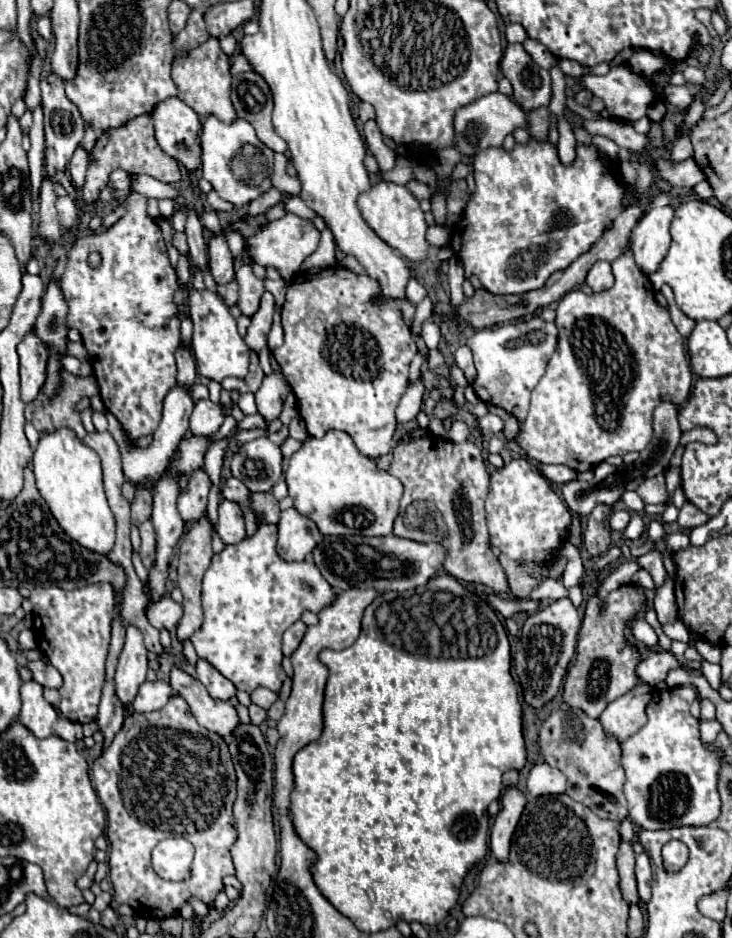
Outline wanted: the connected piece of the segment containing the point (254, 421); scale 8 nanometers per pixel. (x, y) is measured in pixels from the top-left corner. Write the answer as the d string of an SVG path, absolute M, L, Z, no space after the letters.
M254 414L254 416L246 416L240 424L238 424L238 428L242 428L242 430L249 430L255 428L266 428L268 426L268 422L260 416L260 414Z

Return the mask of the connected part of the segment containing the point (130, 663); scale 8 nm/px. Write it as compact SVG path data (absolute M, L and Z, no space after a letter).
M130 624L126 628L126 644L120 654L118 670L114 676L116 696L124 706L128 706L134 700L140 684L146 680L146 672L148 672L146 654L148 650L144 646L142 632Z

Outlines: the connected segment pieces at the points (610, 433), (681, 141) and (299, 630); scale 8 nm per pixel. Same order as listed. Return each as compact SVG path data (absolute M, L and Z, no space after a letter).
M630 250L622 252L612 262L612 272L614 272L616 282L614 282L614 286L610 290L606 290L606 292L592 292L592 294L584 294L582 290L572 290L572 292L568 292L560 300L560 304L556 308L556 326L560 330L560 336L558 336L558 358L552 358L548 362L546 374L542 376L540 384L532 390L530 412L528 412L526 422L522 424L522 430L520 430L520 436L518 436L520 448L528 454L528 458L536 460L538 464L564 464L564 466L574 468L576 472L586 472L586 470L592 470L596 464L604 462L610 456L624 456L624 454L628 454L632 450L642 452L650 444L650 438L654 434L654 430L652 430L654 406L658 406L658 402L662 402L662 398L672 398L674 406L682 406L688 400L688 396L690 396L690 390L692 390L690 360L688 360L686 350L684 350L684 338L678 334L676 326L672 324L670 310L658 306L658 302L654 298L654 288L652 288L648 276L642 274L642 270L638 270Z
M682 134L682 136L676 140L674 148L672 148L670 160L672 160L672 162L684 162L684 160L686 160L686 158L690 158L692 154L694 154L694 150L692 150L690 138L688 138L686 134Z
M302 620L294 622L294 624L284 632L284 640L282 640L282 652L284 652L284 656L290 656L290 654L298 648L298 644L300 644L302 638L304 638L304 632L306 632L306 624L304 624Z

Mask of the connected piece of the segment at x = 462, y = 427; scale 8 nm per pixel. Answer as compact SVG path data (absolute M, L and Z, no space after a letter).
M454 420L448 430L448 440L452 442L464 442L470 436L470 428L462 420Z

